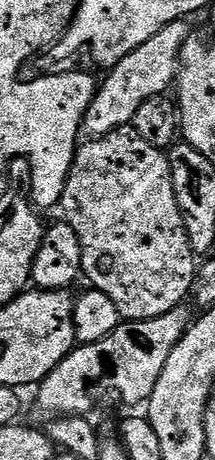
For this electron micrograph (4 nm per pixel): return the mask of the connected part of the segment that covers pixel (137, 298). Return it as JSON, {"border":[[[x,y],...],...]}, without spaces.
{"border":[[[118,127],[100,139],[88,138],[75,148],[75,160],[65,181],[62,218],[81,241],[83,275],[96,291],[117,305],[119,318],[152,319],[169,313],[192,294],[197,274],[197,252],[189,245],[185,221],[173,193],[173,177],[166,154],[137,137],[134,127]]]}

